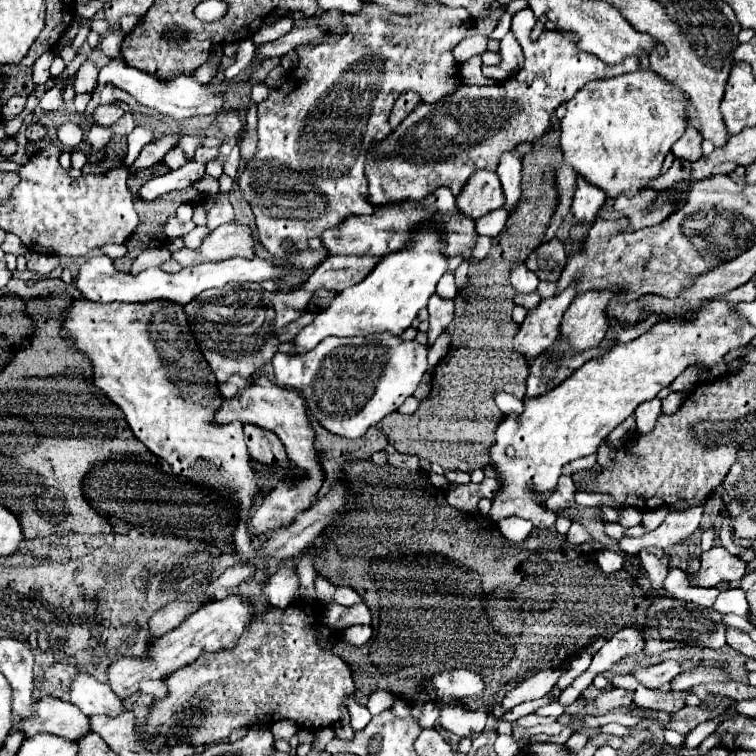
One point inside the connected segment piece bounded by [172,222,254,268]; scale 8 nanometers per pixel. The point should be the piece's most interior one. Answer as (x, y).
(230, 240)

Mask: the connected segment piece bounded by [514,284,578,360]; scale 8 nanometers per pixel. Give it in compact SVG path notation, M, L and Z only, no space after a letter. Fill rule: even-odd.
M570 284L560 294L546 298L536 308L528 310L526 320L520 324L520 332L514 336L514 350L532 360L556 340L562 316L576 298L576 286L578 284Z

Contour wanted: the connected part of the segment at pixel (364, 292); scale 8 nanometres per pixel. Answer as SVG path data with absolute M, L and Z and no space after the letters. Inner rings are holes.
M438 212L432 220L420 222L410 232L410 240L402 250L386 254L364 280L338 292L330 306L324 308L314 318L314 322L294 338L296 348L292 352L308 352L328 336L366 336L374 332L402 334L418 316L418 312L426 308L430 296L436 292L438 280L448 270L448 256L442 252L442 248L446 248L446 232L442 228L440 216L442 214Z

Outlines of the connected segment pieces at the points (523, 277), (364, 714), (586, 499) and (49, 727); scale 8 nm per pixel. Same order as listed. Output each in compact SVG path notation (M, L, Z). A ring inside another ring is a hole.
M526 262L514 264L514 268L510 272L510 284L514 286L516 292L534 292L538 282L540 282L538 276L534 276L534 272L530 272L530 268L526 268Z
M352 700L348 704L348 712L350 712L350 726L354 730L362 730L370 722L370 718L372 718L372 714L368 712L368 708L362 706L362 704L358 704L356 700Z
M576 492L574 496L576 504L580 506L614 506L614 502L608 498L608 496L602 496L602 494L590 494L590 492Z
M44 696L34 702L34 712L18 722L18 730L22 730L26 738L54 734L66 740L78 740L90 732L90 724L88 716L74 708L74 704L62 702L54 696Z

